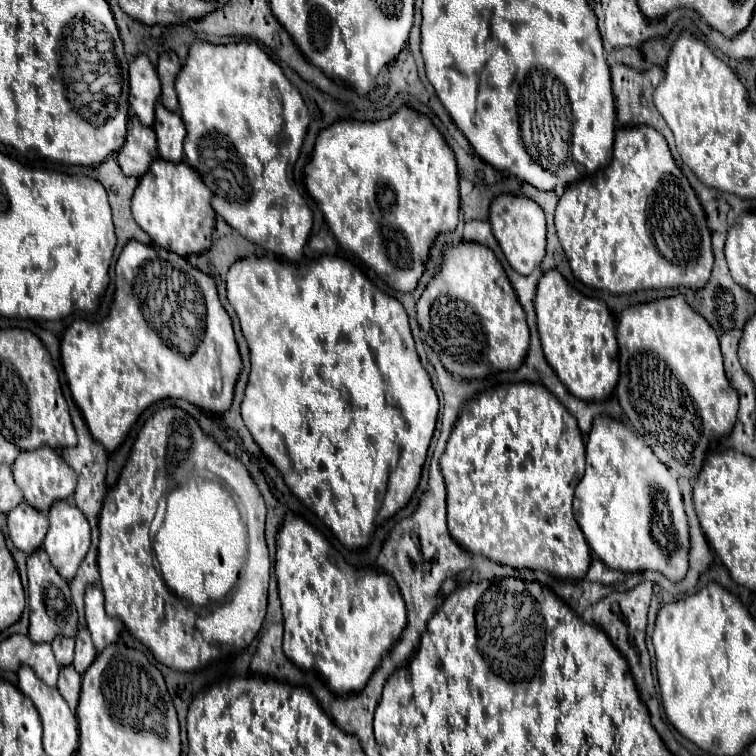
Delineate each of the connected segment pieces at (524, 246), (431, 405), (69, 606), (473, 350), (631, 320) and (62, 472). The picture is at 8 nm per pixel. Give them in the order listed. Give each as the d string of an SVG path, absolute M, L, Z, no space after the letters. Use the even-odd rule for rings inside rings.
M512 195L496 197L490 205L490 225L504 257L514 271L520 275L530 275L542 263L546 251L546 221L544 211L532 199Z
M324 255L310 263L288 263L274 257L244 257L238 259L226 273L226 289L228 289L228 301L232 303L242 333L250 347L250 379L246 387L246 395L242 401L242 419L248 427L252 439L262 449L262 453L272 461L272 465L280 471L284 483L290 487L290 491L308 507L312 509L338 537L338 541L346 549L364 549L370 541L370 535L374 533L376 517L380 509L386 507L398 507L402 509L404 503L410 499L410 495L416 491L420 483L422 465L426 459L426 451L430 445L430 439L434 435L436 417L438 417L438 397L432 387L432 381L422 367L414 339L408 325L408 315L402 307L402 303L386 293L382 293L378 287L374 287L368 277L356 269L350 261L336 257L336 255Z
M44 549L28 555L28 597L30 597L30 631L32 643L52 643L56 637L74 637L78 631L78 611L72 601L68 583L56 573Z
M458 243L446 249L444 263L424 289L416 311L428 345L454 377L470 381L496 371L514 371L526 357L530 345L526 313L502 265L486 245Z
M676 295L624 309L616 327L616 337L620 345L620 379L616 395L628 423L672 473L694 479L702 469L710 439L714 435L728 435L738 411L738 391L724 373L716 333L702 315L688 307L682 295Z
M40 447L34 451L20 451L14 463L14 481L24 493L24 501L34 509L46 513L52 503L68 499L74 495L76 489L76 473L52 447Z

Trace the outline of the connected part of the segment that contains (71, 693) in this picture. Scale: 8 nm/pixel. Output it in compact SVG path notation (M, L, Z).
M74 667L60 669L58 691L64 697L64 701L70 705L72 711L76 711L76 705L80 701L80 685L82 685L82 677L74 671Z

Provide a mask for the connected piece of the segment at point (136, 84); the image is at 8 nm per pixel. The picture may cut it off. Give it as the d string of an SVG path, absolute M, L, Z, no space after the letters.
M138 55L130 63L130 105L142 125L152 127L154 105L160 97L160 81L156 69L146 55Z

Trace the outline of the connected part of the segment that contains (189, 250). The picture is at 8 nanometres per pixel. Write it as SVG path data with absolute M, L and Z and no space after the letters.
M156 159L148 173L140 177L132 199L132 215L136 223L150 235L152 243L180 257L202 253L212 243L216 213L210 205L212 193L202 183L200 175L184 163Z

